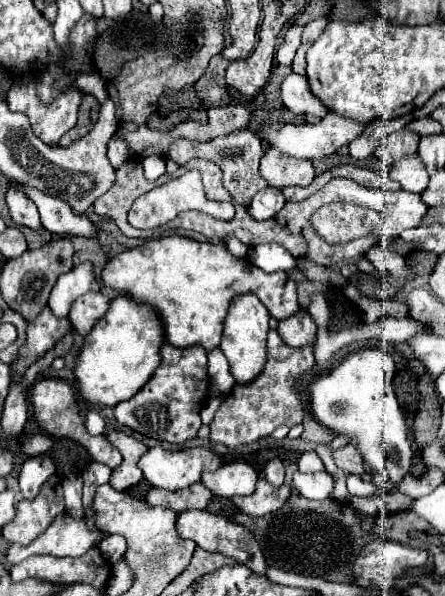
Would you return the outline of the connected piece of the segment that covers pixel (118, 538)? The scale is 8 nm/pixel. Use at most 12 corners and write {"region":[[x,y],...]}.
{"region":[[109,535],[99,549],[110,565],[127,550],[126,539]]}

